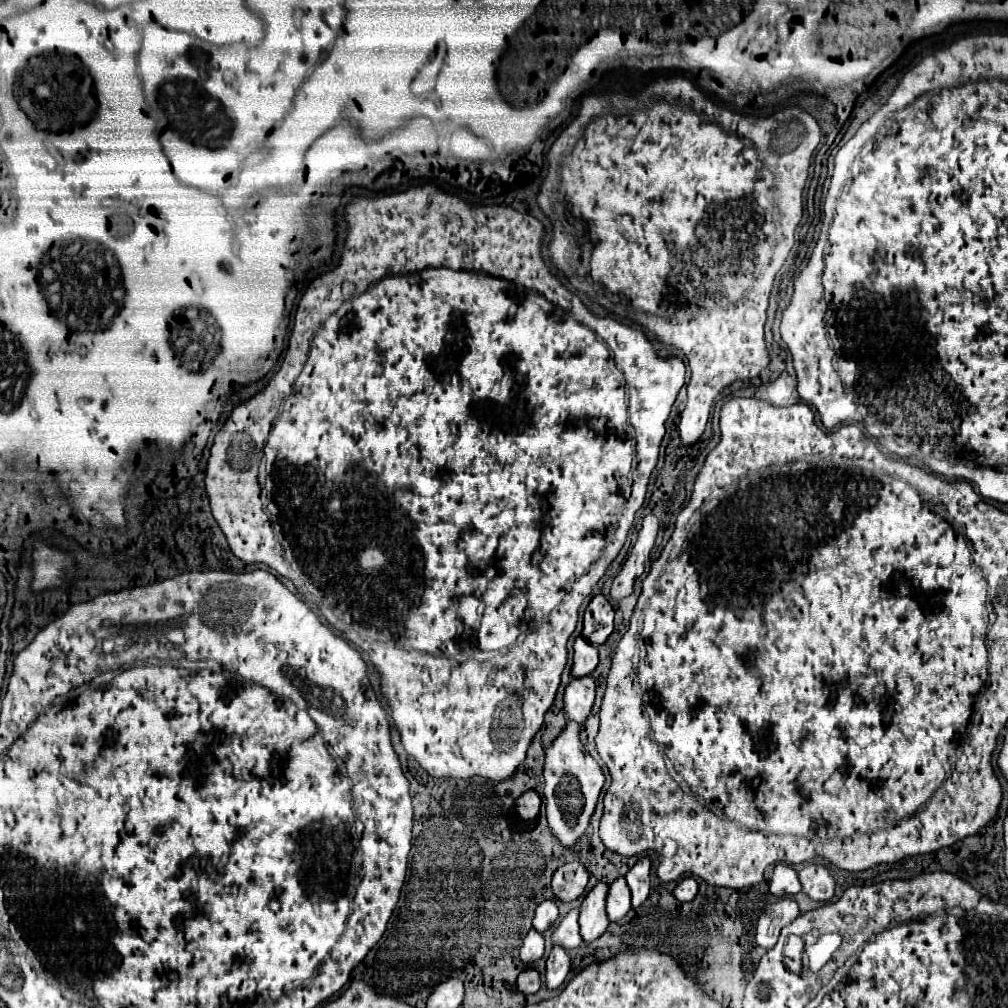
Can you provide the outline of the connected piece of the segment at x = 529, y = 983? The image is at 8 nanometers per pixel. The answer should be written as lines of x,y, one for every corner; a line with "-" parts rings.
533,966
525,968
517,978
517,988
523,994
535,994
539,990
539,986
541,986
541,974

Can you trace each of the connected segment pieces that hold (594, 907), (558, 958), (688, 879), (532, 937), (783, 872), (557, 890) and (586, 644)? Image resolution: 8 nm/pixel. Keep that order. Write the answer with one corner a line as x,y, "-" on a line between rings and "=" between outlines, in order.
597,882
581,904
579,926
581,926
581,936
587,944
599,938
609,926
609,918
605,912
607,892
609,892
609,882
=
559,944
553,946
549,958
547,958
547,972
545,972
545,984
549,990
555,990
559,988
567,974
569,974
569,968
571,968
571,958
567,954
567,950
=
685,876
685,878
675,886
673,894
675,894
675,898
681,900
681,902
693,900
695,894
697,894
697,880
695,880
693,876
=
535,928
529,930
529,934
523,938
523,946
521,946
521,954
519,958
523,960
523,964
533,964
543,956
543,946
545,946
545,938
541,932
537,932
=
777,864
771,876
771,884
769,884
771,892
775,896
793,896
797,892
801,892
801,882
799,882
799,874
787,866
787,864
=
575,860
575,862
565,862
563,866
559,866
555,870
551,888
559,900
571,902
583,894
587,882
589,882
589,874
587,874
585,866
=
577,636
575,644
573,644
573,650
575,650
575,656
573,656
573,670
571,674
573,676
587,676
595,670
597,666
597,648
585,638
585,636

